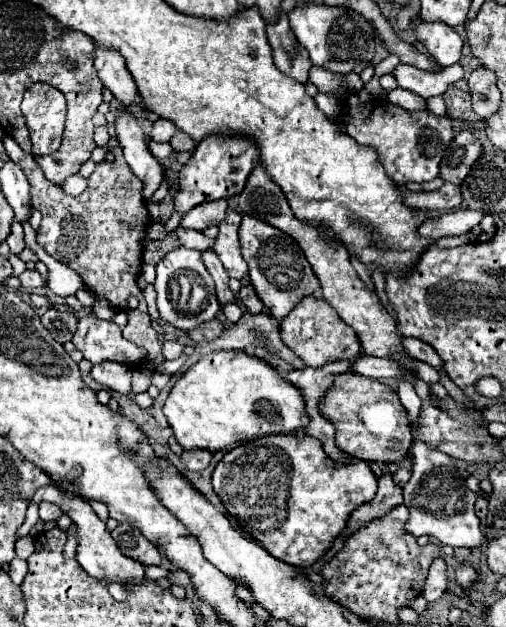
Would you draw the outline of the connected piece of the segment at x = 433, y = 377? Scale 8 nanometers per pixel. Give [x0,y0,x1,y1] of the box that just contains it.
[412,360,440,384]

